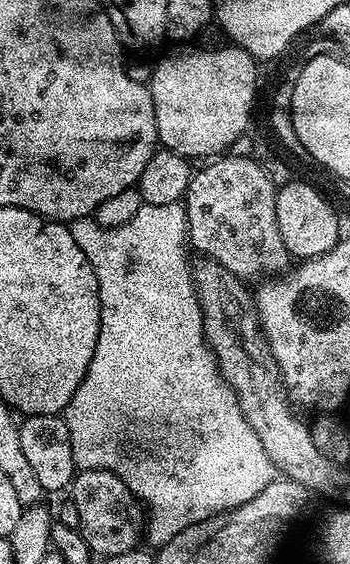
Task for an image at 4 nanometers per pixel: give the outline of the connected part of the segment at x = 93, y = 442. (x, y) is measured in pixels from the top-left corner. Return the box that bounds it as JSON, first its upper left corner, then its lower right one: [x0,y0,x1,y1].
[65,203,277,546]

